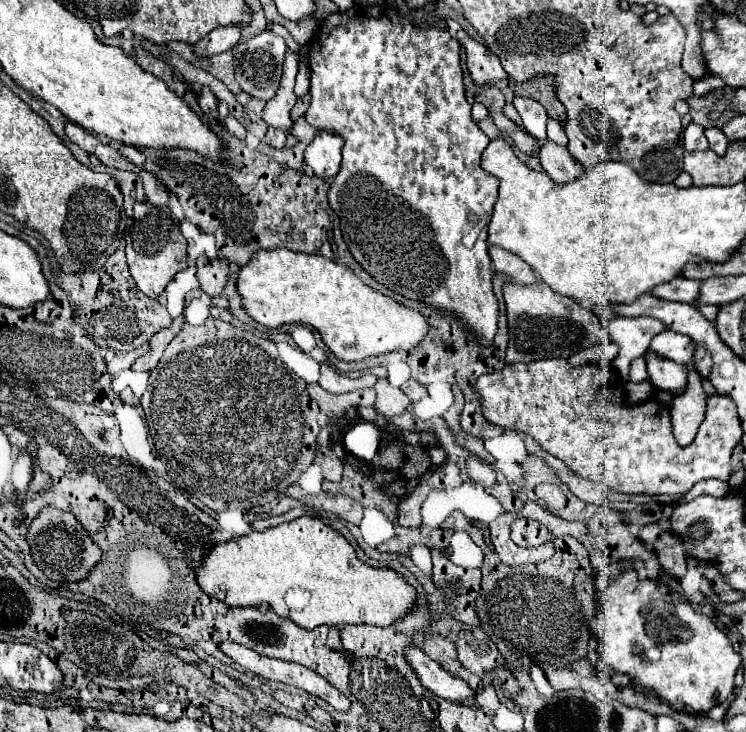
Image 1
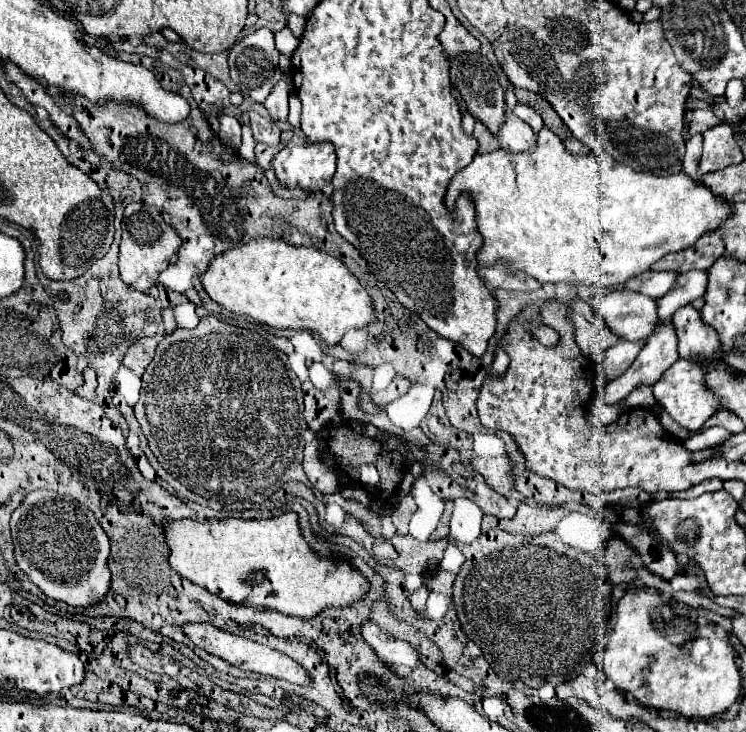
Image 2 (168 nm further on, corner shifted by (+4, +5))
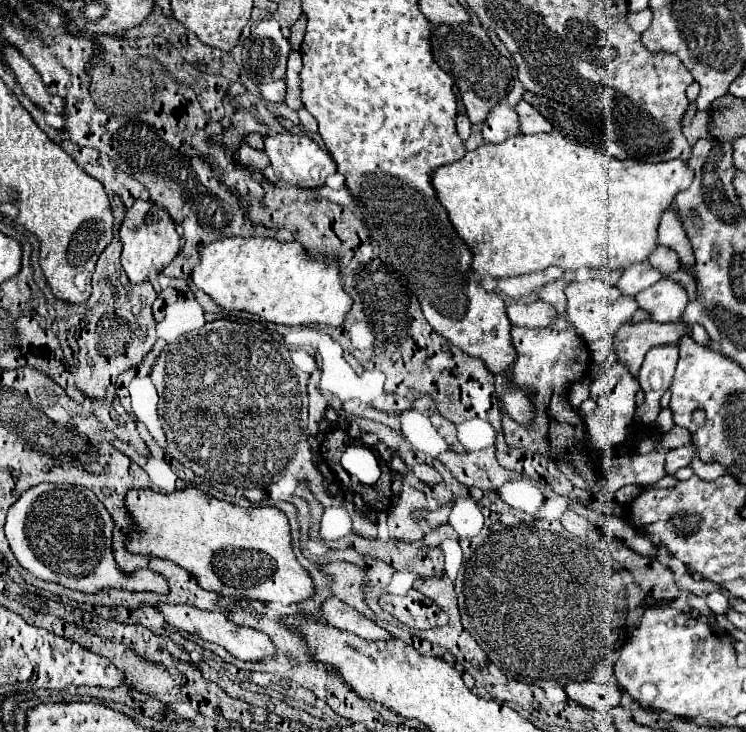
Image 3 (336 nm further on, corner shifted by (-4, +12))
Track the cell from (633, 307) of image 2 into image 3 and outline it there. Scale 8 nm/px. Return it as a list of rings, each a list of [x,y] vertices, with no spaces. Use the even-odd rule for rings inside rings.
[[[588,280],[588,282],[570,282],[566,286],[566,298],[568,298],[568,318],[572,326],[576,328],[578,336],[582,336],[586,342],[594,342],[600,338],[608,338],[616,332],[616,328],[630,320],[632,314],[638,310],[638,304],[632,296],[622,294],[616,286],[606,284],[604,280]]]

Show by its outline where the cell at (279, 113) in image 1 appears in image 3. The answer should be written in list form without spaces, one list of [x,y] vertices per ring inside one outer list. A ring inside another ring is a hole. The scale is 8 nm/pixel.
[[[276,80],[276,82],[272,82],[272,84],[262,84],[260,86],[260,94],[262,94],[262,98],[266,98],[266,100],[270,100],[270,102],[284,102],[286,100],[286,82],[284,80]]]

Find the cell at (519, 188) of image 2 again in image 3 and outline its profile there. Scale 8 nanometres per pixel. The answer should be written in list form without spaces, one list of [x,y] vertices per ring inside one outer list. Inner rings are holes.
[[[552,130],[548,134],[520,134],[504,144],[484,144],[478,150],[468,152],[462,160],[438,168],[432,184],[438,192],[438,200],[448,210],[448,218],[456,232],[472,248],[472,268],[480,276],[520,276],[540,272],[548,266],[558,266],[562,270],[578,270],[582,266],[604,266],[610,270],[626,268],[616,286],[620,292],[636,296],[664,276],[644,260],[648,260],[658,246],[658,224],[662,214],[672,208],[676,194],[688,190],[692,184],[692,168],[688,168],[684,160],[660,164],[616,160]]]

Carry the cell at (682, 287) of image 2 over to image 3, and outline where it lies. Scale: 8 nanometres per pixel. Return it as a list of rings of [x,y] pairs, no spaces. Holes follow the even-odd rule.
[[[662,278],[656,284],[652,284],[652,288],[638,292],[634,298],[640,308],[652,314],[652,320],[684,324],[684,320],[680,318],[688,304],[688,296],[686,288],[680,282],[672,278]]]

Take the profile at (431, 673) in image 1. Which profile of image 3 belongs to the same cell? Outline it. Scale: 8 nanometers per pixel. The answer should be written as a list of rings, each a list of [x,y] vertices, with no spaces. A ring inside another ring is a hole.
[[[338,598],[326,600],[318,618],[326,620],[334,628],[340,628],[342,632],[352,632],[364,640],[390,640],[390,638],[394,638],[388,630],[380,628],[376,622],[368,620],[364,614],[356,612],[352,606],[344,604]]]

